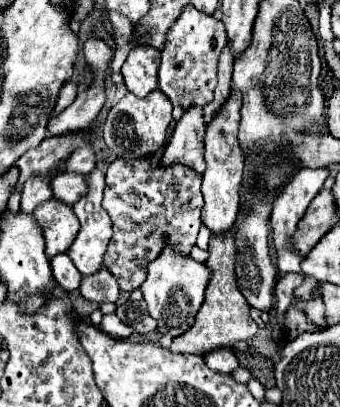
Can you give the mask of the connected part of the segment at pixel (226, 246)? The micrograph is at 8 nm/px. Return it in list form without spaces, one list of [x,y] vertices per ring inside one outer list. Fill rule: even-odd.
[[[236,224],[224,232],[224,234],[212,234],[210,236],[210,258],[206,264],[212,270],[212,278],[206,288],[206,298],[204,304],[200,306],[196,314],[196,322],[190,330],[186,330],[182,336],[176,336],[172,340],[170,350],[172,352],[186,352],[186,354],[198,354],[204,356],[208,350],[214,350],[216,346],[228,346],[232,348],[234,342],[238,340],[248,340],[256,334],[258,326],[250,318],[250,304],[242,296],[236,284],[236,274],[234,274],[234,262],[236,262],[236,246],[234,246],[234,236],[236,236]]]

